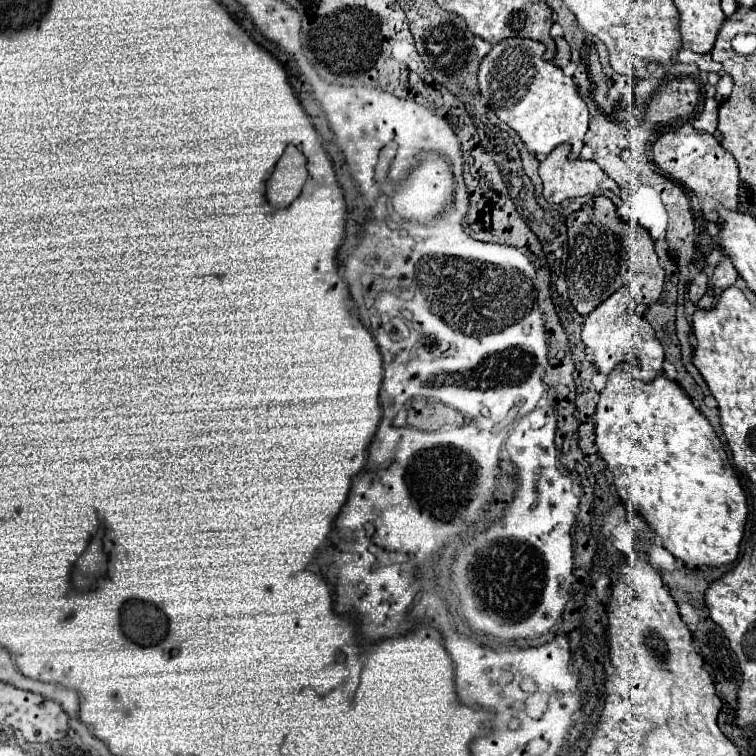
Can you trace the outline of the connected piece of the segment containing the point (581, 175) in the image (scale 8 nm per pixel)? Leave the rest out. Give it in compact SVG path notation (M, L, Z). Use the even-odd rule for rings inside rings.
M560 144L556 146L546 160L540 162L540 178L544 184L542 196L546 198L546 202L550 204L560 204L564 200L570 198L580 198L580 196L592 196L598 194L602 190L610 190L614 194L618 194L618 184L596 164L596 162L586 162L586 160L568 160L570 154L570 146L568 144Z

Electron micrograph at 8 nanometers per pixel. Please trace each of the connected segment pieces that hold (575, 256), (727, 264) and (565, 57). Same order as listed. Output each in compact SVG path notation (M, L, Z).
M596 196L580 212L568 216L568 262L566 262L566 284L568 298L580 316L588 316L600 302L612 296L624 284L640 280L644 288L652 290L652 304L660 298L664 284L664 270L658 264L654 242L644 228L636 228L616 216L616 206Z
M722 250L722 260L720 260L720 264L716 266L716 270L714 270L712 284L714 284L716 288L728 288L728 286L732 286L732 284L736 282L736 278L738 278L738 272L736 272L736 268L734 268L730 256Z
M558 38L556 40L556 56L554 56L554 64L558 66L558 68L564 68L568 62L570 62L570 46L568 46L568 42L564 40L564 38Z

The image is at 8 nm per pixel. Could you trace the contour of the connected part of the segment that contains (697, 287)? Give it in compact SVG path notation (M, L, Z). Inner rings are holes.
M700 272L690 280L690 288L688 288L690 300L698 302L702 298L702 294L706 294L706 290L708 290L708 276L704 272Z

